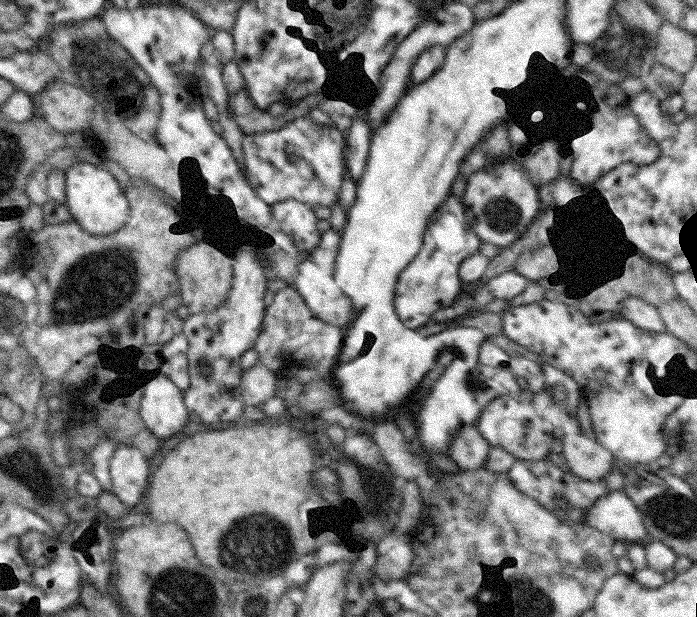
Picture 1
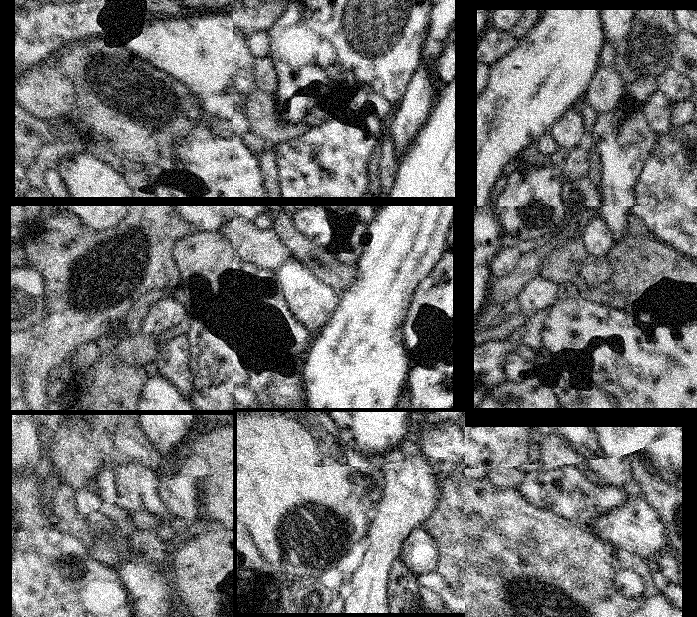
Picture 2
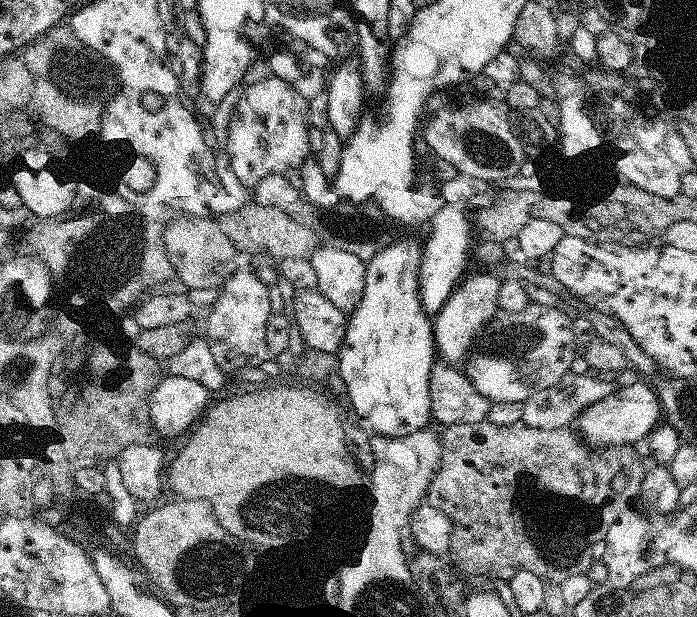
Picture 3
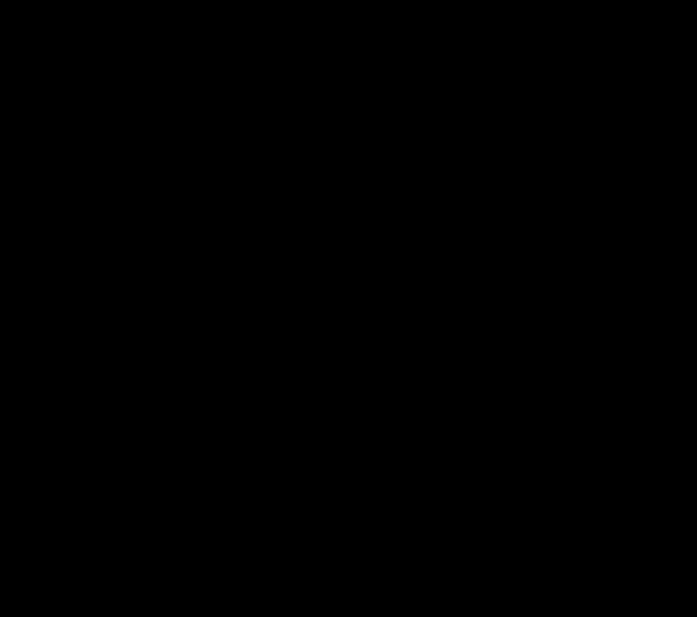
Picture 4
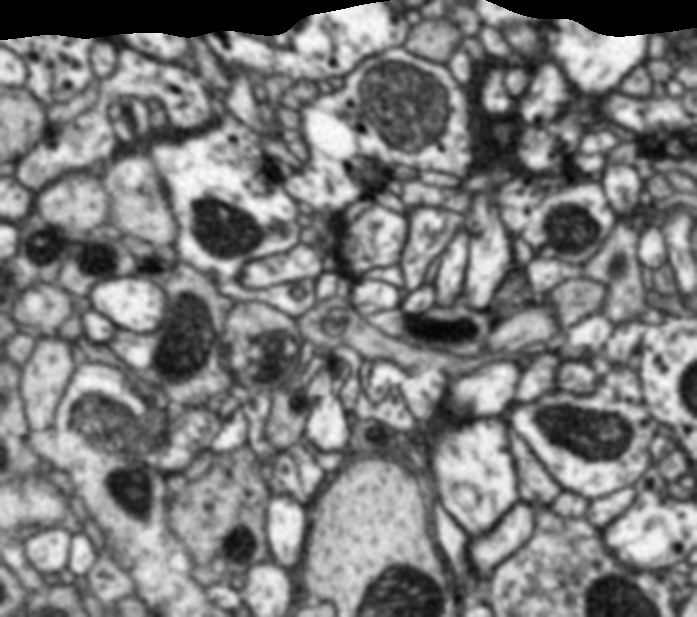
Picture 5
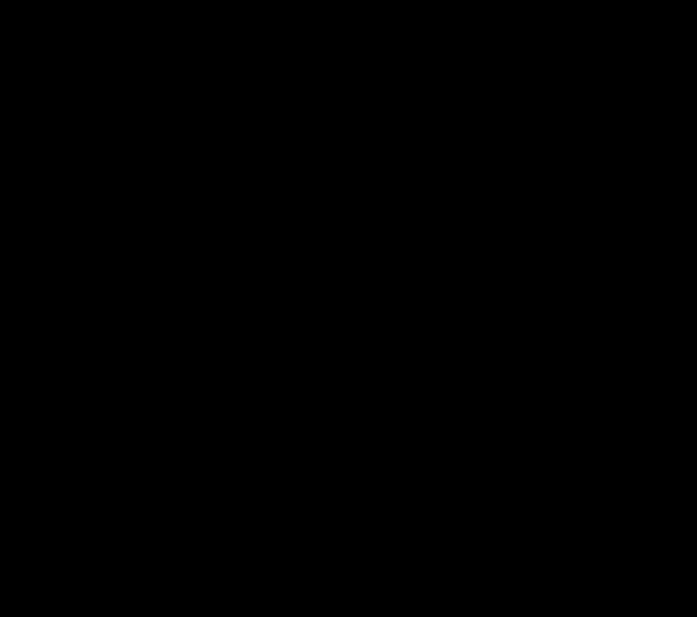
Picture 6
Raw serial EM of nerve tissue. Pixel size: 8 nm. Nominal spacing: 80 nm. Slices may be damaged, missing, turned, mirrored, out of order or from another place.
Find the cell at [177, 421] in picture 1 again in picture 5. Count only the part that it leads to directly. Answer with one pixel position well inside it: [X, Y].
[287, 526]

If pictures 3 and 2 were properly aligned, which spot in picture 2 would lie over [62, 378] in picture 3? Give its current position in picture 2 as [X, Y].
[63, 378]

